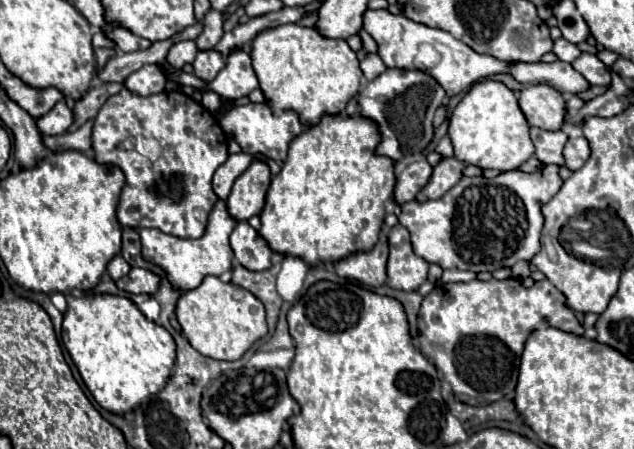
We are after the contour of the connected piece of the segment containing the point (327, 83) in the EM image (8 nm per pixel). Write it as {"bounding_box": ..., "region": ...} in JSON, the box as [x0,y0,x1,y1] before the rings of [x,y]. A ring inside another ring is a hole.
{"bounding_box":[251,24,363,126],"region":[[[285,24],[261,32],[251,42],[251,60],[265,104],[273,114],[293,110],[305,126],[317,124],[325,114],[343,114],[347,102],[361,88],[363,72],[349,44],[323,38],[315,28],[303,28],[301,24]]]}

